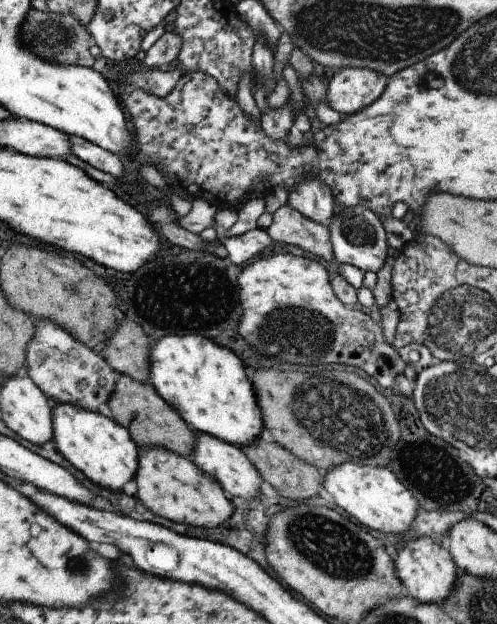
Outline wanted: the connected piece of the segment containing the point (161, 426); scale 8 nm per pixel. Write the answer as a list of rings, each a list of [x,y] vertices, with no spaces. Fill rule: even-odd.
[[[122,374],[107,404],[112,411],[113,421],[128,429],[130,438],[140,450],[160,445],[170,449],[170,452],[190,458],[192,447],[196,443],[195,432],[148,382],[141,383]]]

